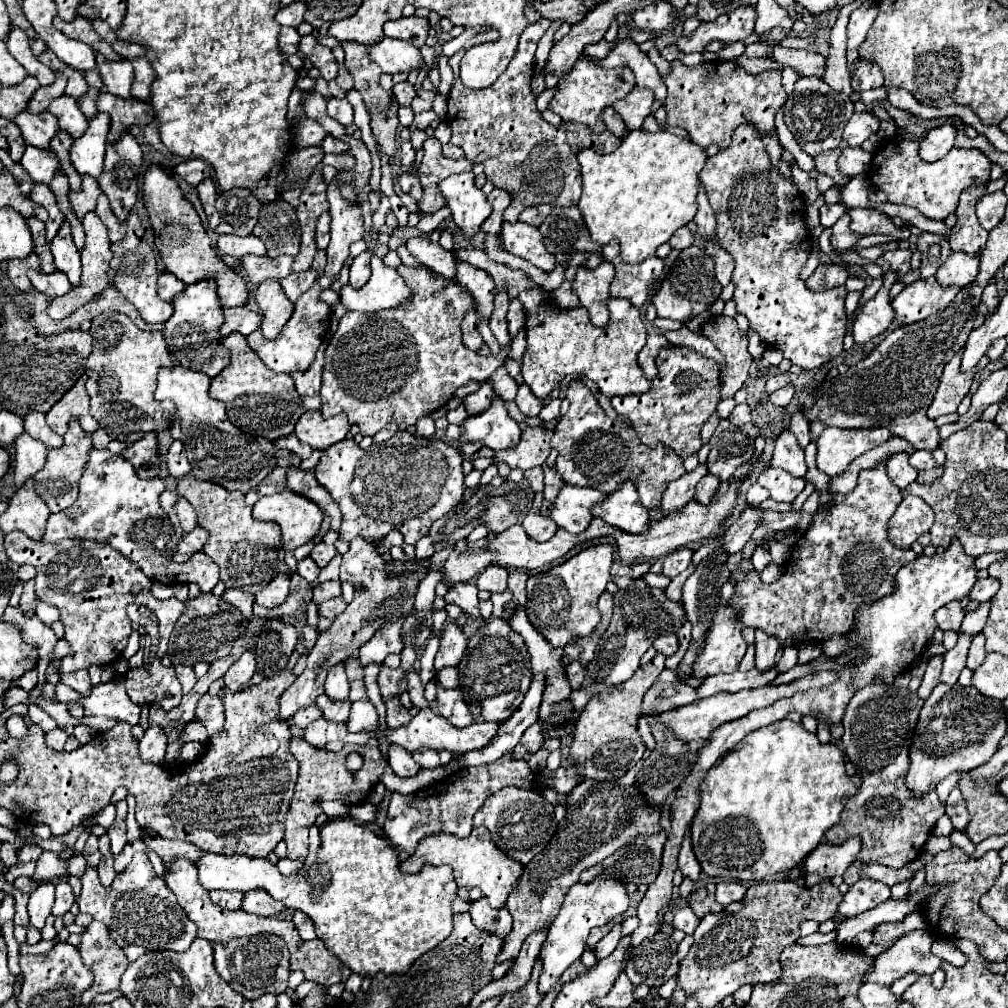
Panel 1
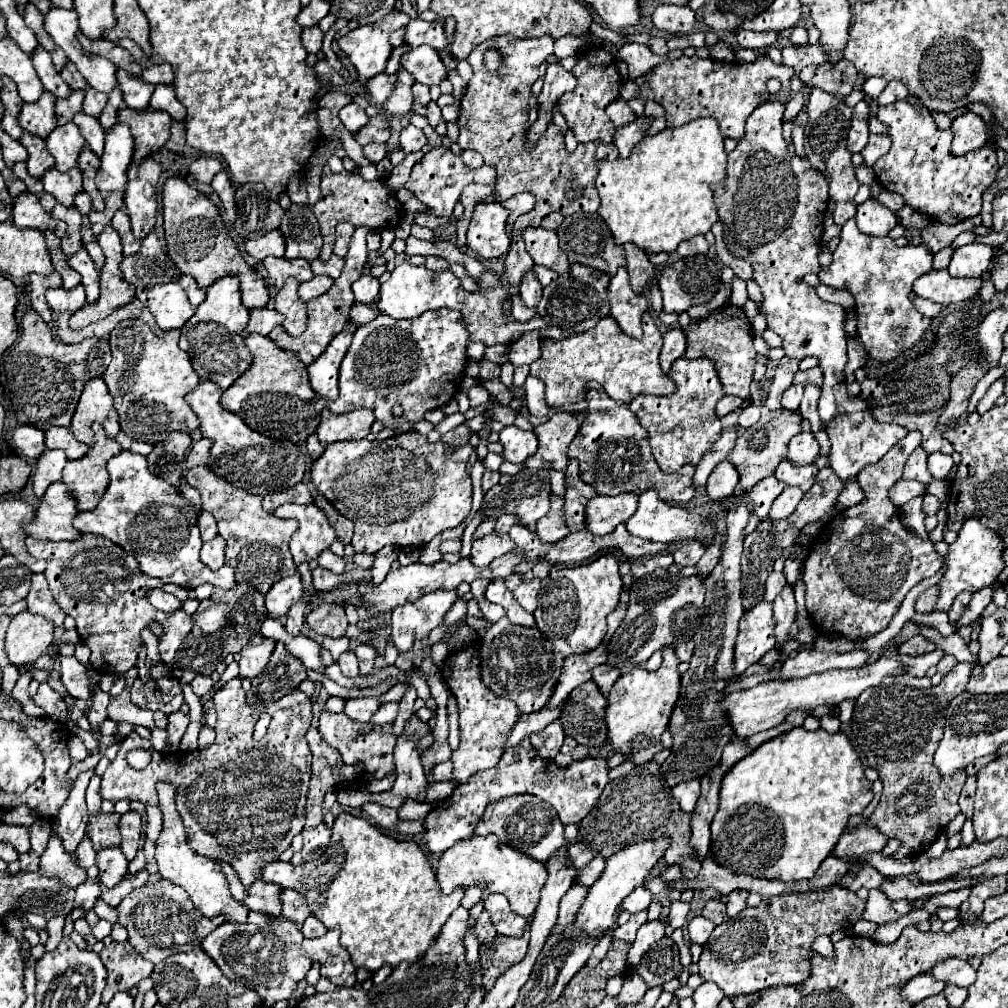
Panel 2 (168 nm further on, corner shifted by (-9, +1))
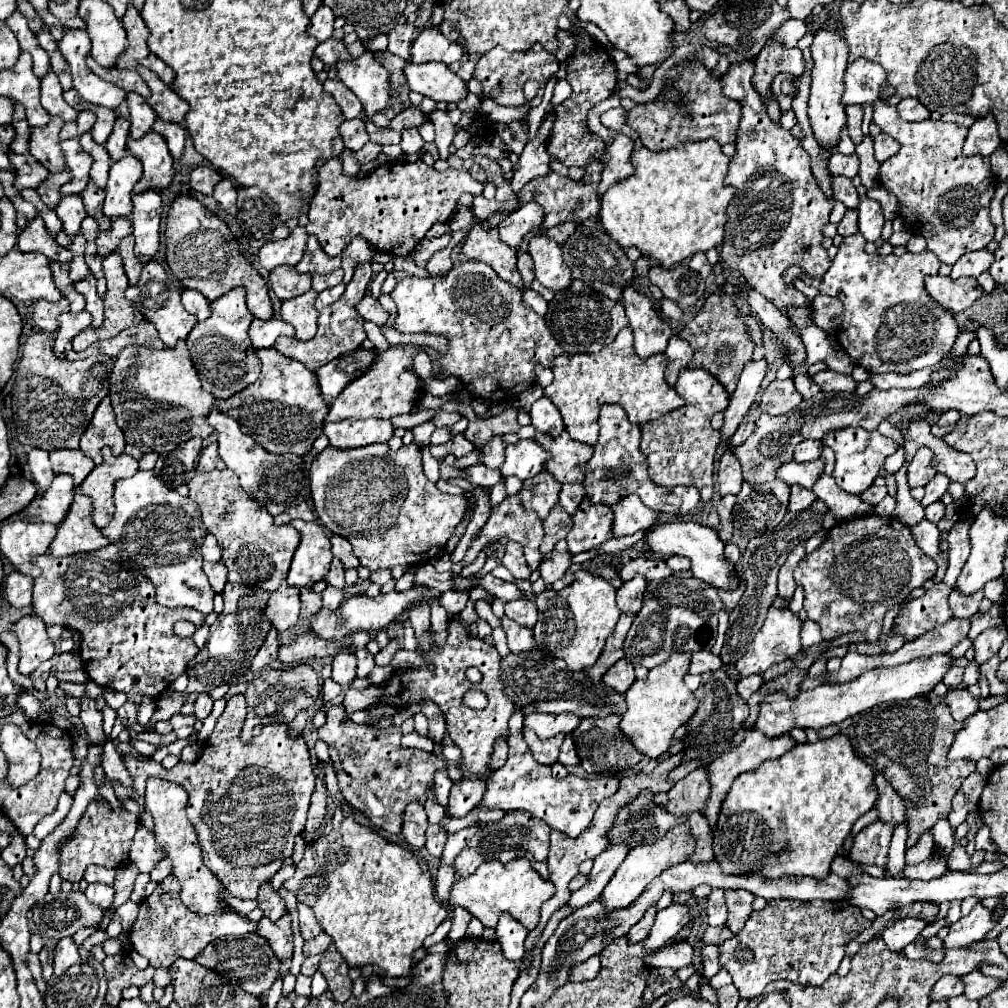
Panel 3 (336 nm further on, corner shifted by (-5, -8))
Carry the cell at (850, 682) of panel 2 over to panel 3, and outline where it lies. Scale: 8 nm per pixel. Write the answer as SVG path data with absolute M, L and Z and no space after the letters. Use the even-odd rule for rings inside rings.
M941 653L941 655L931 655L927 659L913 659L897 667L869 671L849 683L831 683L831 685L825 683L811 691L799 691L795 699L787 699L787 695L783 695L781 691L775 691L773 695L765 695L763 703L759 703L761 711L755 721L755 729L767 737L787 735L793 727L803 727L803 729L811 727L819 731L821 727L827 727L831 723L841 723L847 717L853 717L873 705L887 703L893 699L911 699L911 697L929 693L943 679L949 665L951 665L951 657Z

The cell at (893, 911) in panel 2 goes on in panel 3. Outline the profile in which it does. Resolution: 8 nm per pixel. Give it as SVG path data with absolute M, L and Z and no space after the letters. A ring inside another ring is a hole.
M905 917L905 919L899 919L895 921L895 925L891 927L885 927L881 931L881 939L885 941L885 945L891 949L891 951L899 951L899 949L905 949L905 945L913 943L921 929L925 927L927 923L923 919L915 919L915 917Z

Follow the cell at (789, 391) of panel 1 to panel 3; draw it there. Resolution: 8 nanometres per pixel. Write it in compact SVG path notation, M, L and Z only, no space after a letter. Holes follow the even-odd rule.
M775 379L765 389L759 407L767 415L785 415L785 413L793 411L799 403L801 403L801 395L795 389L793 379L785 379L785 381Z

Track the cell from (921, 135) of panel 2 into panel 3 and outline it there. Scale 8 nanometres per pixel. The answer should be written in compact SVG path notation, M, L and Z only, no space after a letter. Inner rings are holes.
M857 59L855 63L847 65L845 71L845 93L843 93L843 105L873 105L873 123L881 127L883 133L891 135L901 143L901 149L897 155L881 163L879 167L879 181L881 185L891 191L899 201L899 217L905 219L913 229L917 229L919 235L927 239L927 249L933 251L941 263L953 265L963 253L983 249L995 233L995 227L989 221L989 201L995 193L995 183L989 167L987 157L965 157L962 153L964 140L968 133L967 127L959 127L955 123L943 123L943 121L903 121L899 119L895 107L885 105L879 97L879 87L885 85L885 71L877 67L875 63L867 59Z

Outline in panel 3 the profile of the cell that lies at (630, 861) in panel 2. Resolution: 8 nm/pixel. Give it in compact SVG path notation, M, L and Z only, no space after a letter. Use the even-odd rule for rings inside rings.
M687 823L685 825L677 825L673 829L669 829L663 837L659 837L657 841L653 843L643 843L641 847L635 847L627 853L627 859L617 867L615 875L611 877L611 881L607 883L607 887L603 889L603 895L599 897L599 901L603 903L605 909L623 909L627 905L631 905L641 893L643 889L647 887L647 883L659 875L663 869L671 867L671 865L677 865L677 863L683 863L695 849L695 841L689 833L689 827Z

